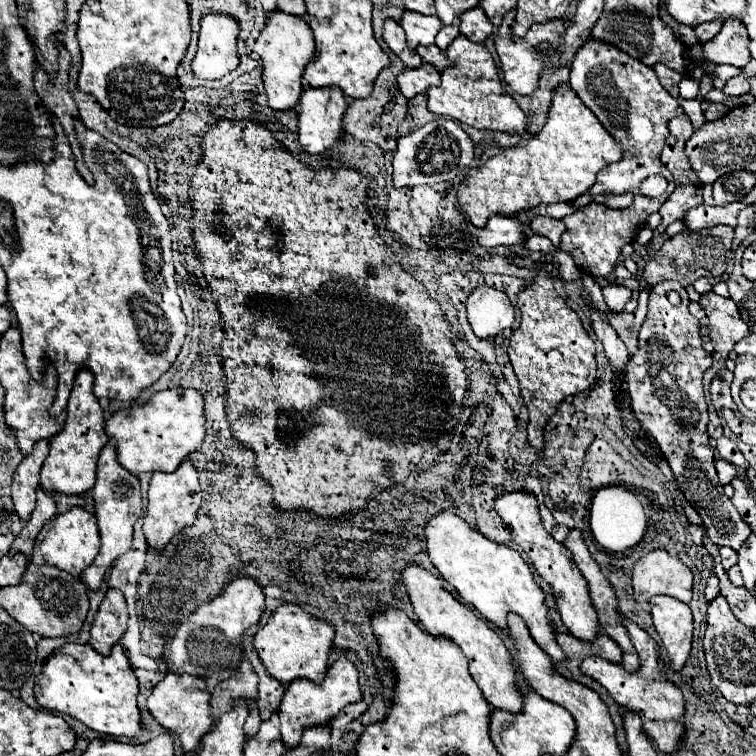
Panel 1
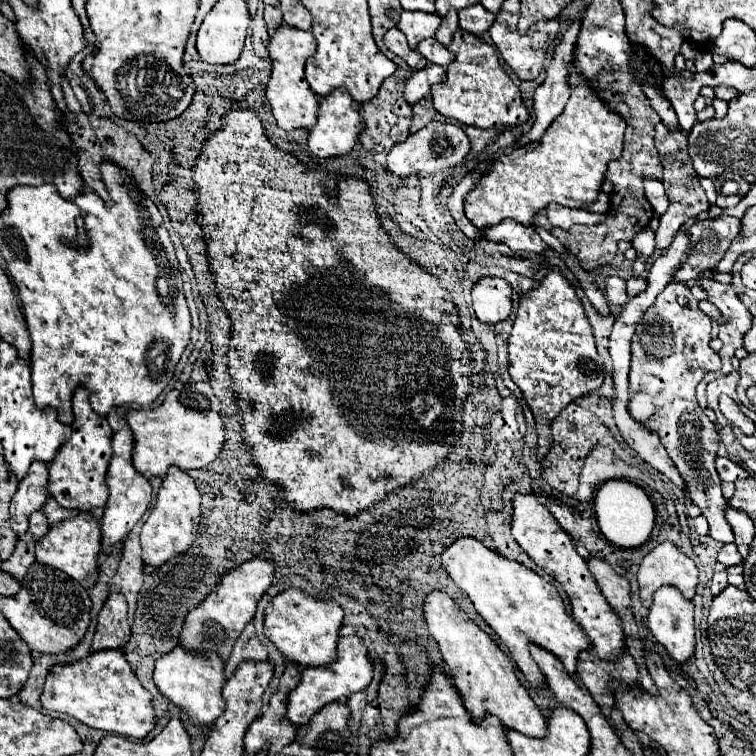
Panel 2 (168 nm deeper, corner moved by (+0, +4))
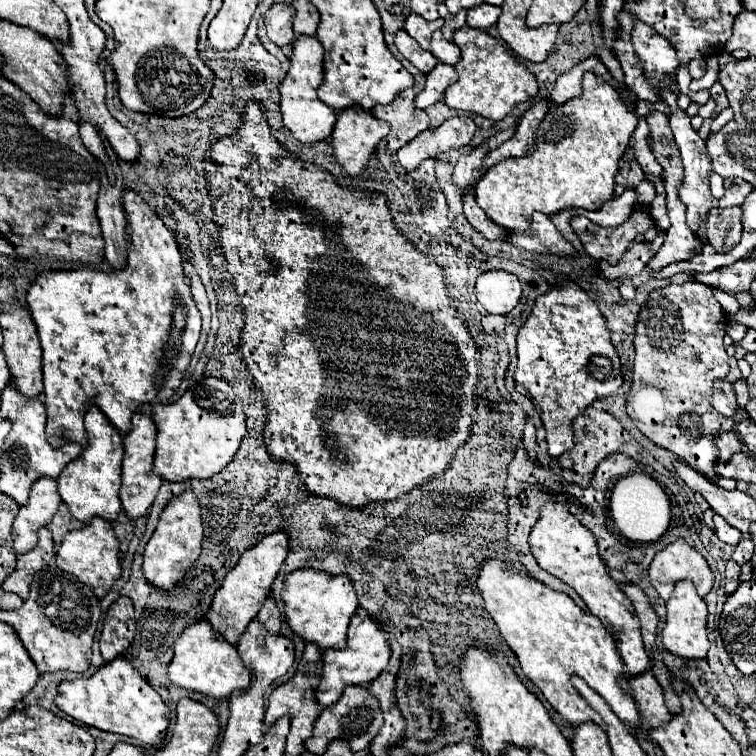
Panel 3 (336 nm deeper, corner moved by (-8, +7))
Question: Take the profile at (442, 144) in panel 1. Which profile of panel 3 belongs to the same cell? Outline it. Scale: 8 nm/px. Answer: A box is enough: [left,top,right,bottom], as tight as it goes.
[399,117,477,169]

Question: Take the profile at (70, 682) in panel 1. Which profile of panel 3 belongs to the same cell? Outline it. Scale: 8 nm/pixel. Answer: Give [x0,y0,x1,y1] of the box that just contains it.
[55,657,169,745]

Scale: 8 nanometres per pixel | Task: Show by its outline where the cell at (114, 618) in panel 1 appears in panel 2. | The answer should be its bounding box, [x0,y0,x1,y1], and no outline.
[93,594,129,650]

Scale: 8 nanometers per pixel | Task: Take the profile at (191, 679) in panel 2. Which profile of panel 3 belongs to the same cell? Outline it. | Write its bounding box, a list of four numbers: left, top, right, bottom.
[167,619,249,699]

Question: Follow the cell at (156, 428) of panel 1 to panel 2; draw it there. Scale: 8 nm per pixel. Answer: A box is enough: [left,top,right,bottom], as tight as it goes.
[127,382,225,478]

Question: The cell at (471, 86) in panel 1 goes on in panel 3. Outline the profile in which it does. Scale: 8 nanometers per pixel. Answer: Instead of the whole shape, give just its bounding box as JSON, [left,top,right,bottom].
[445,27,537,121]

